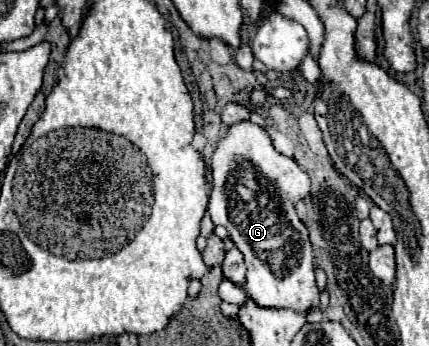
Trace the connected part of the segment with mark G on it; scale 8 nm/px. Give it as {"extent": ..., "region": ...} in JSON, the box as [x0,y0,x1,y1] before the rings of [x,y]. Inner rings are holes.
{"extent":[208,120,318,312],"region":[[[240,120],[226,126],[224,138],[218,142],[212,160],[212,192],[208,212],[214,224],[222,224],[234,246],[242,252],[244,262],[248,266],[246,274],[246,296],[256,300],[260,306],[274,308],[292,308],[296,312],[308,312],[318,306],[318,286],[314,280],[314,254],[308,238],[308,230],[296,214],[296,204],[310,194],[310,178],[296,164],[294,158],[280,154],[274,148],[268,126],[258,126],[250,120]],[[260,172],[264,172],[264,180],[272,186],[272,190],[260,190]]]}

